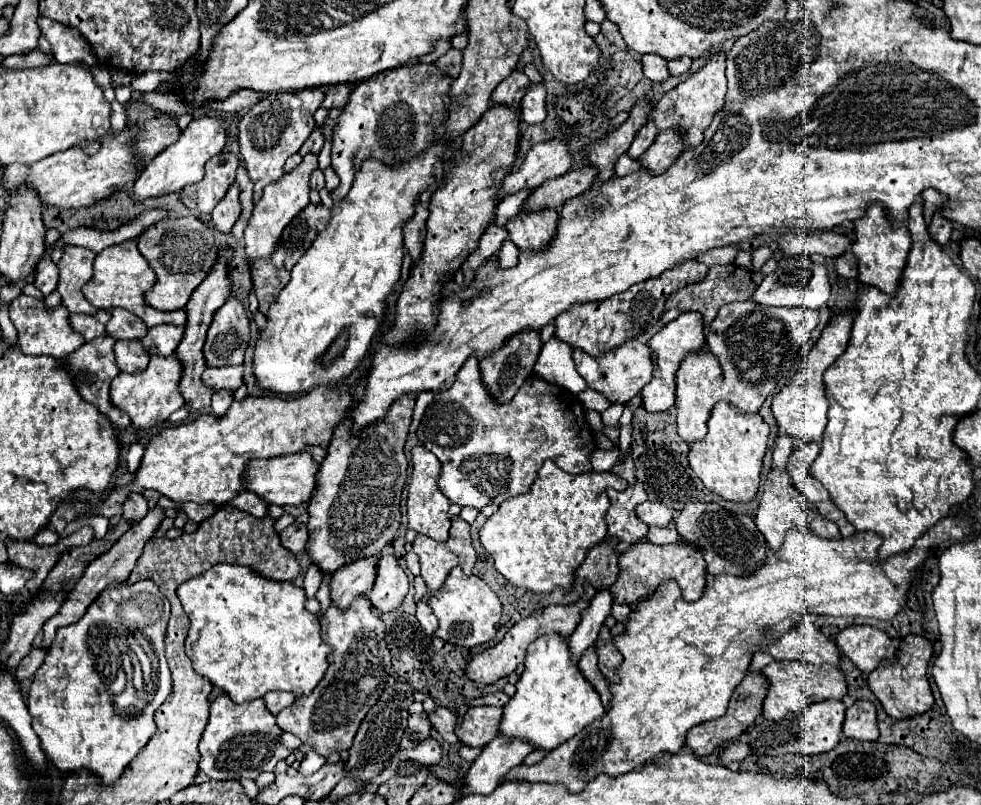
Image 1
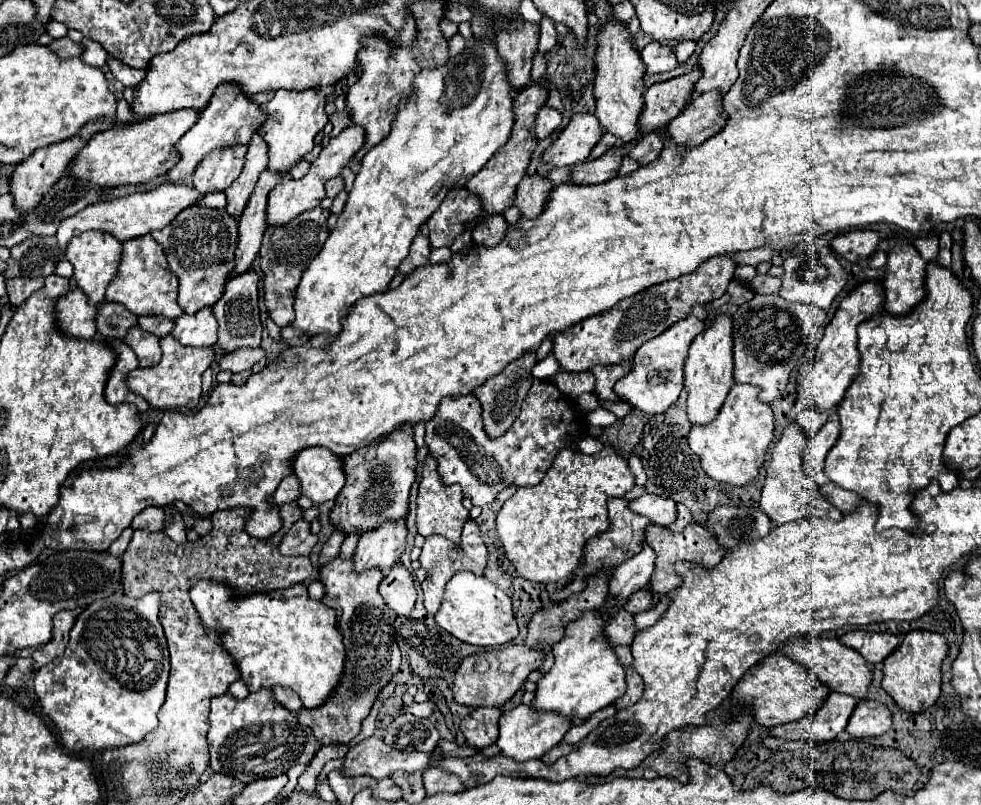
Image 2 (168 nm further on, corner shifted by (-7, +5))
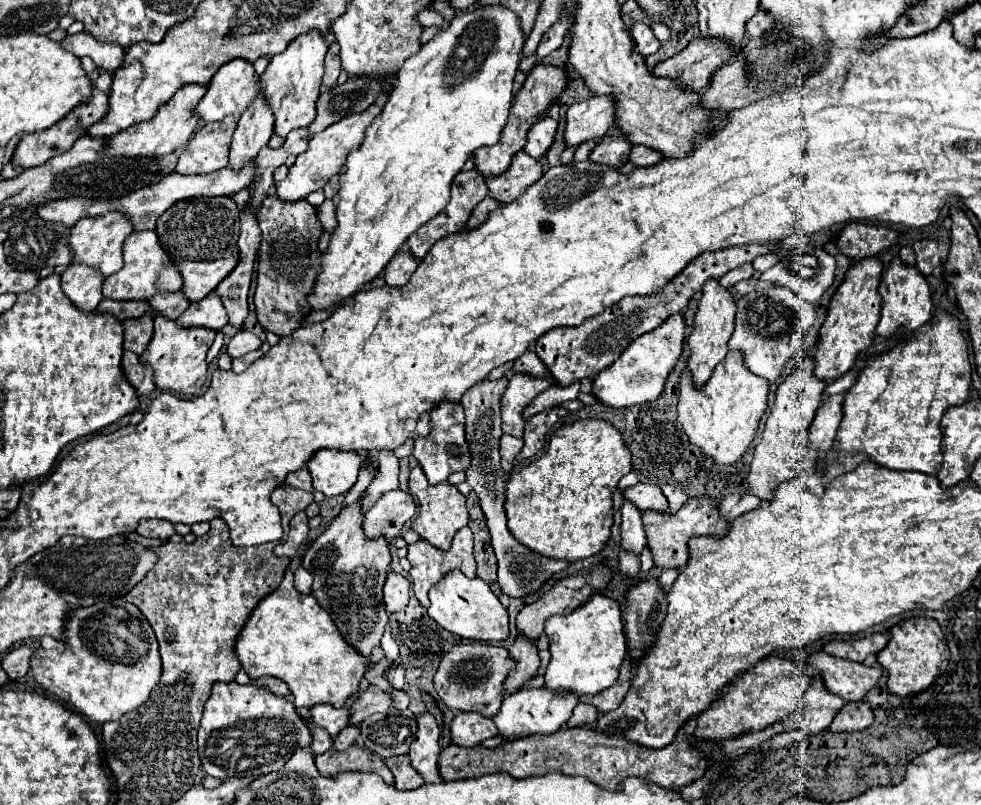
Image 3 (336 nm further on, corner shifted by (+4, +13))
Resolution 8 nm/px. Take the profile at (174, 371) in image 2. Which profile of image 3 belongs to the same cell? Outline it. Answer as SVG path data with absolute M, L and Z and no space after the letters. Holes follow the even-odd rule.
M163 315L155 317L155 333L141 361L151 365L155 371L155 385L161 391L169 391L181 397L193 397L207 381L207 351L213 345L215 331L207 327L181 327Z

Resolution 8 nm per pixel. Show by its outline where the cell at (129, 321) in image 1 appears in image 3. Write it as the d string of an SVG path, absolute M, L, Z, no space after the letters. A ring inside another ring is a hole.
M183 291L157 293L157 295L153 295L151 303L153 303L155 313L161 313L167 319L173 319L173 321L191 305L191 301L187 299L187 295Z

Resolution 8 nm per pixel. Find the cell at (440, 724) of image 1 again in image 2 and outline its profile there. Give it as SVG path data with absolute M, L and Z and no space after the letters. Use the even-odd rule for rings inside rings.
M426 701L426 703L414 703L412 707L408 707L410 713L414 713L416 717L430 717L436 711L436 703L434 701Z

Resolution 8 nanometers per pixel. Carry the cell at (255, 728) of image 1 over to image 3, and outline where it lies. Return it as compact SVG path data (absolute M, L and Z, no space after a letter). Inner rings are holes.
M235 681L213 685L211 697L205 703L199 727L199 757L203 771L211 777L227 779L233 775L255 777L269 771L279 771L293 751L311 745L313 737L305 721L297 715L287 697L277 697L271 691Z

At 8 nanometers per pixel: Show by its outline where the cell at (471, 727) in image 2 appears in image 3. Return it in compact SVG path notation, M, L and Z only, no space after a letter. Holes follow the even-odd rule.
M457 713L451 721L451 741L459 747L477 747L481 741L495 735L495 723L477 713Z

